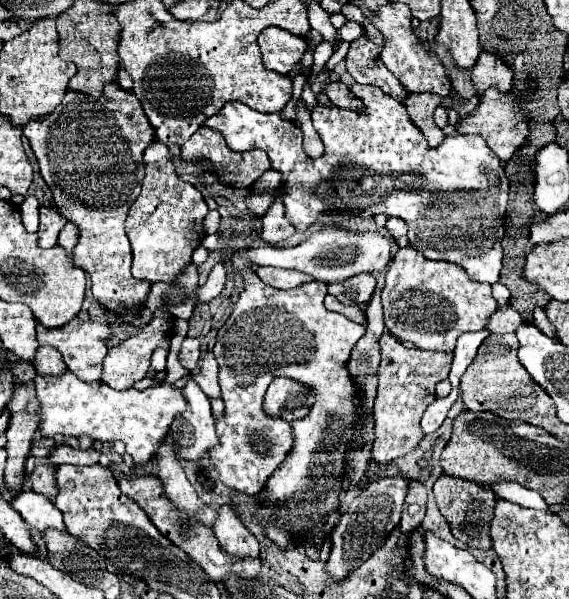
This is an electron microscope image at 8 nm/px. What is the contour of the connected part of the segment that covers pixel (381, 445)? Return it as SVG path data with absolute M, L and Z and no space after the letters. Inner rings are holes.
M383 332L379 338L381 364L379 364L379 386L373 406L375 418L375 442L371 448L371 458L379 464L389 464L395 458L409 454L423 438L419 426L425 408L435 400L435 384L445 380L451 370L451 352L429 352L419 348L405 348L391 334Z

